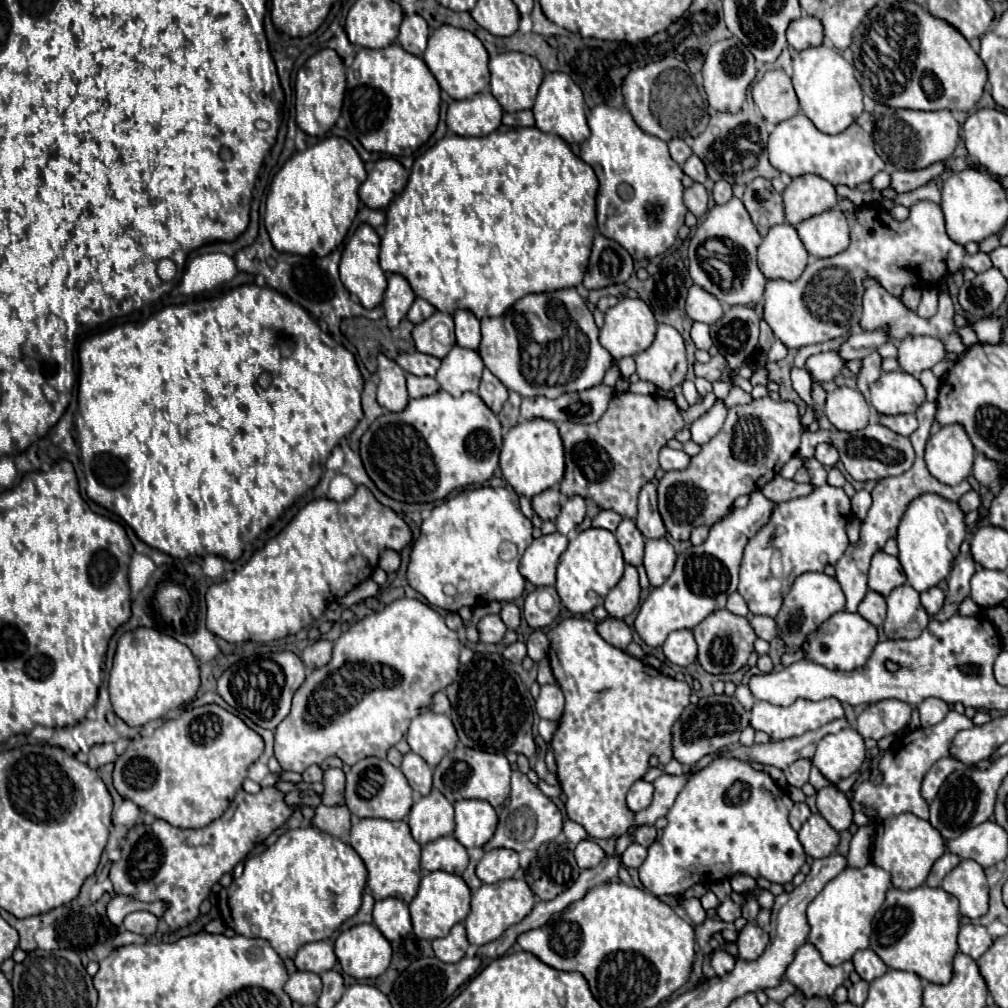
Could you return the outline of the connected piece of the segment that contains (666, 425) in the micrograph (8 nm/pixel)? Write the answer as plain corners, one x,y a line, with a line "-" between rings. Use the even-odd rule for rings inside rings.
616,393
604,417
592,425
578,425
570,421
558,423
560,437
564,443
564,455
566,455
566,473
560,483
560,491
566,497
580,495
580,497
592,499
600,509
610,509
622,517
634,519
638,493
654,477
658,469
658,451
682,427
684,427
684,419
678,407
670,399
660,395
634,395
634,393

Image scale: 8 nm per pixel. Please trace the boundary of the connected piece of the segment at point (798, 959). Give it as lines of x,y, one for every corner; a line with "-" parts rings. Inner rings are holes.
806,941
802,947
798,947
794,961
788,965
786,979
796,985
804,997
830,997
834,989
848,979
852,969
854,967
850,961
830,967
824,963
818,949

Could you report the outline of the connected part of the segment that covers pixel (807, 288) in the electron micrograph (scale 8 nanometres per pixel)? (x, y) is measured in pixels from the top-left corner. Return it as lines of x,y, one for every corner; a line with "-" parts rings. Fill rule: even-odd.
932,201
912,205
904,221
896,221
890,211
876,203
860,205
854,211
850,233
852,241
846,251
826,259
812,259
798,281
774,279
768,283
764,319
788,349
848,337
860,323
864,279
876,279
890,295
900,297
906,287
932,287
966,267
974,273
984,273
992,267
988,255
968,255
962,245
948,237
944,213

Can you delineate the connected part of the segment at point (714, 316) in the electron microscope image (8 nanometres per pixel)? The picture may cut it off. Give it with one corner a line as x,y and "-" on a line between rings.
692,285
686,297
686,313
692,321
702,321
712,325
720,319
720,313
724,313
724,309
712,293
702,289
700,285

